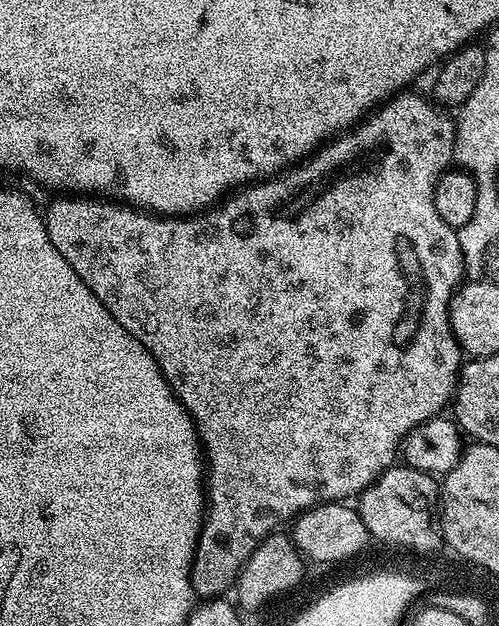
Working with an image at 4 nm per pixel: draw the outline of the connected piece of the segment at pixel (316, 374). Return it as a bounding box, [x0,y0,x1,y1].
[46,91,466,599]

